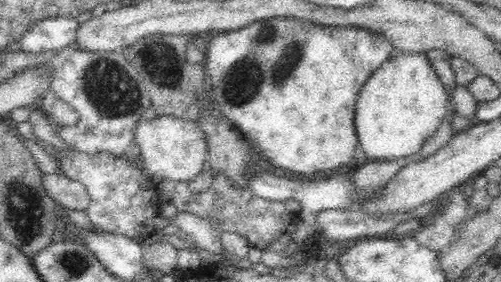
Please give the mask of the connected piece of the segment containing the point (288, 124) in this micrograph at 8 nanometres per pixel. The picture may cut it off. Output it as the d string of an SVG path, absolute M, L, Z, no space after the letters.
M268 17L268 19L256 19L254 23L248 23L240 29L230 29L230 31L222 31L222 33L212 33L208 37L208 45L205 51L206 67L211 77L212 89L210 97L216 103L216 107L234 126L238 129L238 133L246 139L255 149L254 155L257 159L267 160L274 168L292 173L309 176L316 172L324 172L324 174L333 173L342 170L346 163L350 163L352 155L356 155L354 149L358 149L359 139L355 129L355 105L364 85L364 81L372 75L372 71L376 67L380 67L386 59L390 58L394 53L393 45L389 39L375 29L360 29L353 25L320 25L309 19L300 19L299 17Z

